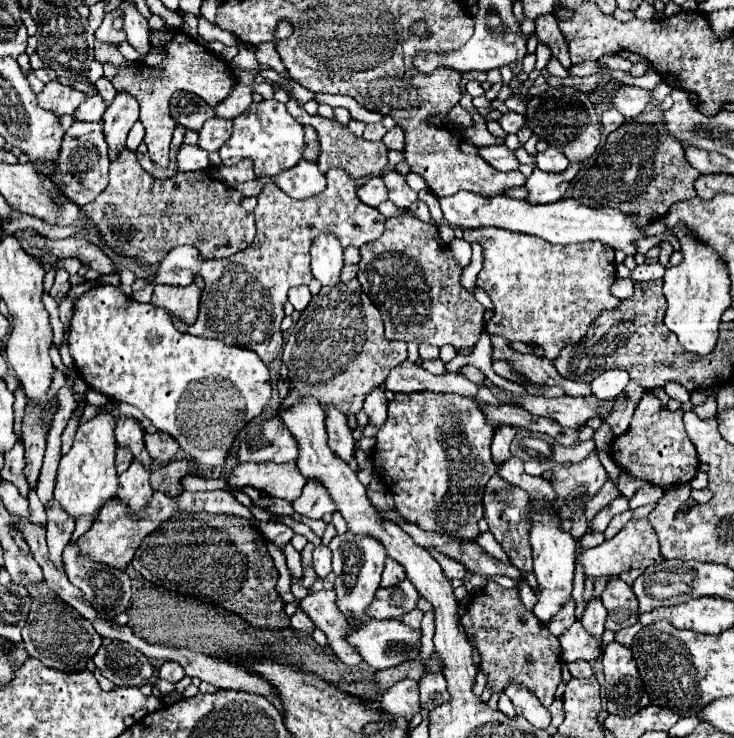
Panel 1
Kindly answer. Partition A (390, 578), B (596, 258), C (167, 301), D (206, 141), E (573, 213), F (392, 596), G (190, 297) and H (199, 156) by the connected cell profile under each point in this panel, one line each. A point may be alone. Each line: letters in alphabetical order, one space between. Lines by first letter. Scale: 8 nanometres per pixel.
A
B
C G
D
E
F
H

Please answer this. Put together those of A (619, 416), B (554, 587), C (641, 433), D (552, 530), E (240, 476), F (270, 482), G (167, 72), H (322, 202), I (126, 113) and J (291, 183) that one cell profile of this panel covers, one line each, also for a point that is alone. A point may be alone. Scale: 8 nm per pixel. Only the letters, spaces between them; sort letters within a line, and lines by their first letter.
A
B D
C
E F
G
H
I
J

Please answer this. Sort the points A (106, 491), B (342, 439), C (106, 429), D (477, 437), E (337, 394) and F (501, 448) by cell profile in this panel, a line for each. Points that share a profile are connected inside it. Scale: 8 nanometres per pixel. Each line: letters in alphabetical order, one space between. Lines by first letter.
A C
B
D
E
F

